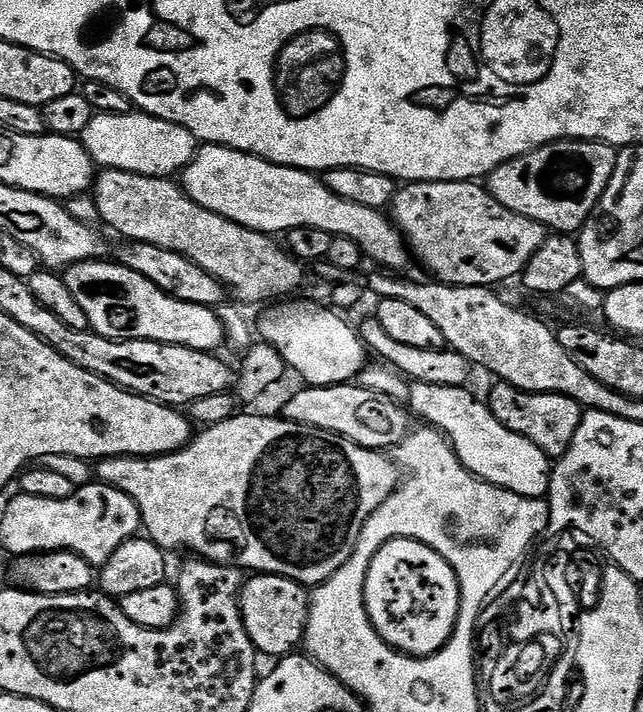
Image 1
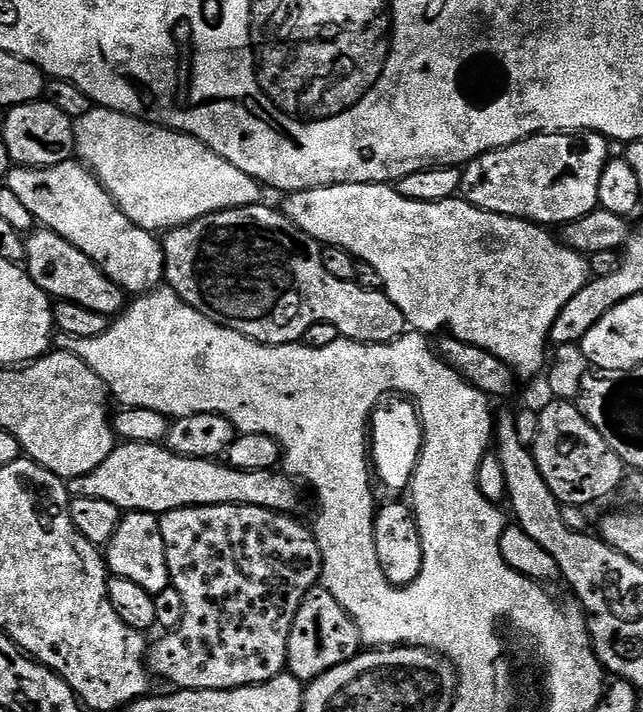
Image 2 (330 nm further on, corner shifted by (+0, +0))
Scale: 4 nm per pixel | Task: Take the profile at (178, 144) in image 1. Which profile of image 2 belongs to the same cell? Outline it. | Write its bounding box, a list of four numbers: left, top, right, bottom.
[74,106,262,234]

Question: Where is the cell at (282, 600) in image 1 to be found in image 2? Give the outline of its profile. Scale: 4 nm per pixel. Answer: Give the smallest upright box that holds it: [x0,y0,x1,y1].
[287,586,361,682]

